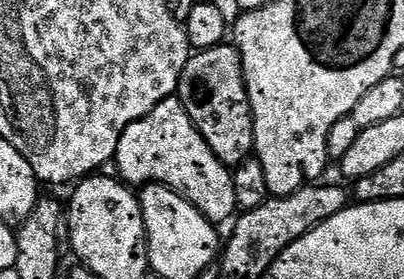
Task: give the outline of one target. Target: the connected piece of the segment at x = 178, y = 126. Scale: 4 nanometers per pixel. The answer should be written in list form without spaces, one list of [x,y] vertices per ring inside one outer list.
[[[176,97],[160,101],[160,105],[156,105],[156,109],[152,109],[152,113],[148,113],[140,121],[128,125],[128,129],[124,129],[113,162],[118,163],[119,173],[117,172],[117,174],[127,184],[161,183],[164,187],[170,187],[179,195],[183,195],[204,218],[209,219],[215,225],[223,225],[222,223],[226,222],[229,224],[239,210],[231,168],[227,167],[225,163],[221,163],[216,157],[216,153],[212,153],[208,141],[204,141],[204,137],[192,121],[192,117],[188,117],[184,105]]]

